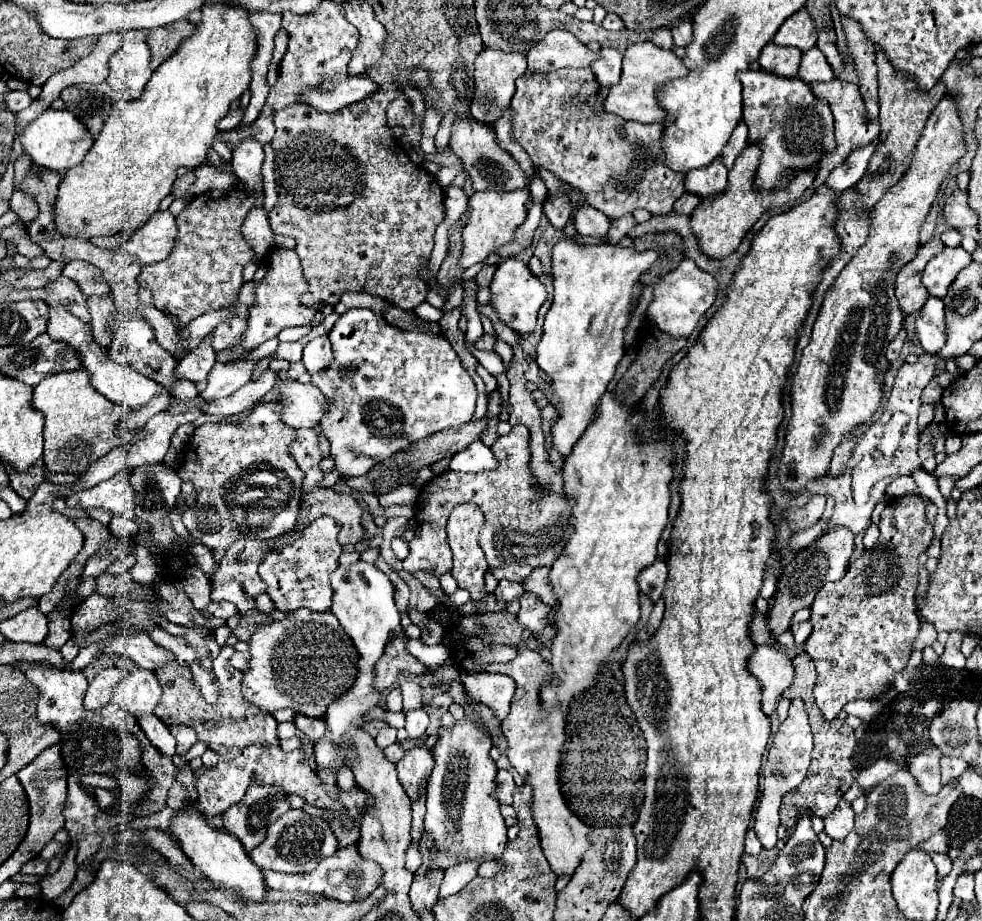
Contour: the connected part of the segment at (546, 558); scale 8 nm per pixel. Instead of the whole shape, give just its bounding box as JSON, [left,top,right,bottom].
[402,425,572,581]

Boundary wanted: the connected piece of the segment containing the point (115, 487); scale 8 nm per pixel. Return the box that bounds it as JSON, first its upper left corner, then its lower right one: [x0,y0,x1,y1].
[66,471,134,517]

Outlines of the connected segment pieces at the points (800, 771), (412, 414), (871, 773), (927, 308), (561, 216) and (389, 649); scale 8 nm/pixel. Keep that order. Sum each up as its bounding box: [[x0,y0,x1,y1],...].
[[754,699,814,849],[312,309,476,477],[856,759,896,789],[916,297,946,353],[538,169,572,229],[374,629,426,691]]

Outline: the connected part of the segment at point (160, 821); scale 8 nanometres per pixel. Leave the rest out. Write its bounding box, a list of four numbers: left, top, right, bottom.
[118,806,179,833]

